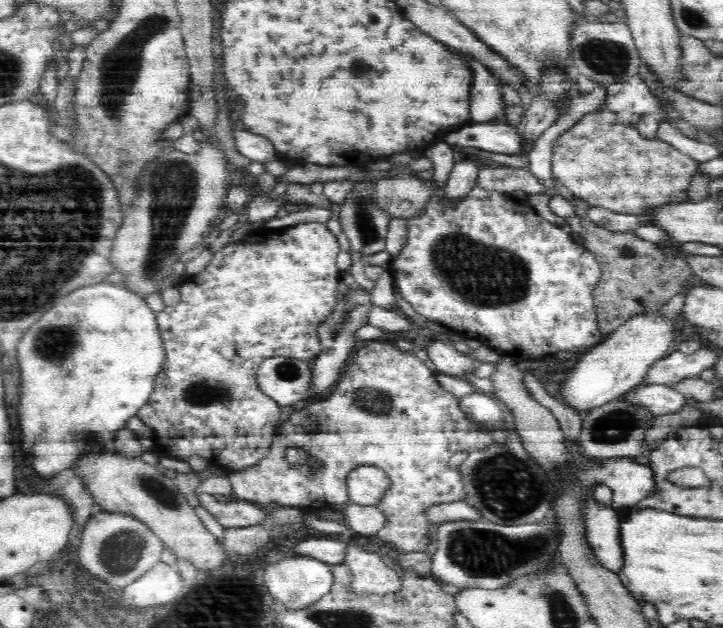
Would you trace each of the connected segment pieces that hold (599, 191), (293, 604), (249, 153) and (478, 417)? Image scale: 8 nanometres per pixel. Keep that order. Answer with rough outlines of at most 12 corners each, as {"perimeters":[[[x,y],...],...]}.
{"perimeters":[[[608,110],[553,145],[553,176],[590,207],[686,201],[700,162]],[[306,556],[266,566],[267,591],[288,611],[331,591],[332,565]],[[246,129],[234,131],[236,149],[256,162],[278,159],[274,144]],[[479,391],[459,401],[464,414],[482,425],[508,429],[505,404]]]}

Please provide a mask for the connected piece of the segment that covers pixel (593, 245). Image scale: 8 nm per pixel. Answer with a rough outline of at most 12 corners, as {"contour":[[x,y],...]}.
{"contour":[[564,217],[600,263],[593,299],[607,336],[693,275],[630,231]]}

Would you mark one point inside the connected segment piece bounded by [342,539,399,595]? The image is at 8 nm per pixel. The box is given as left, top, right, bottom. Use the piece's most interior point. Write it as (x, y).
(370, 575)

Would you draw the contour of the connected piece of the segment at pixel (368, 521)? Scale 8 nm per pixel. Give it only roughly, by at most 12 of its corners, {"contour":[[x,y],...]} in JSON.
{"contour":[[376,505],[338,508],[348,533],[377,534],[386,524]]}

